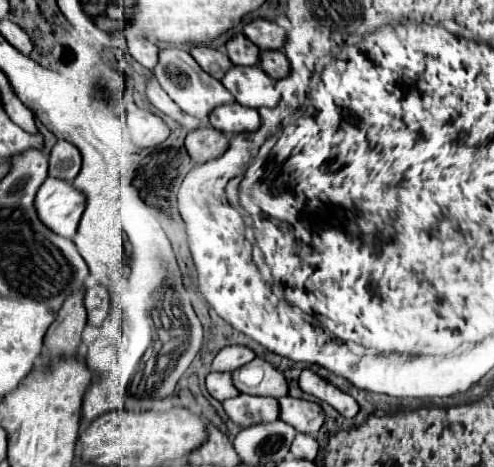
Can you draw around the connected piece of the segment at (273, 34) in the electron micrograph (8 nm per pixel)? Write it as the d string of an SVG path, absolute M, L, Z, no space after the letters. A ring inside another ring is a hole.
M256 18L244 26L244 36L260 50L280 50L284 46L286 30L270 20Z

